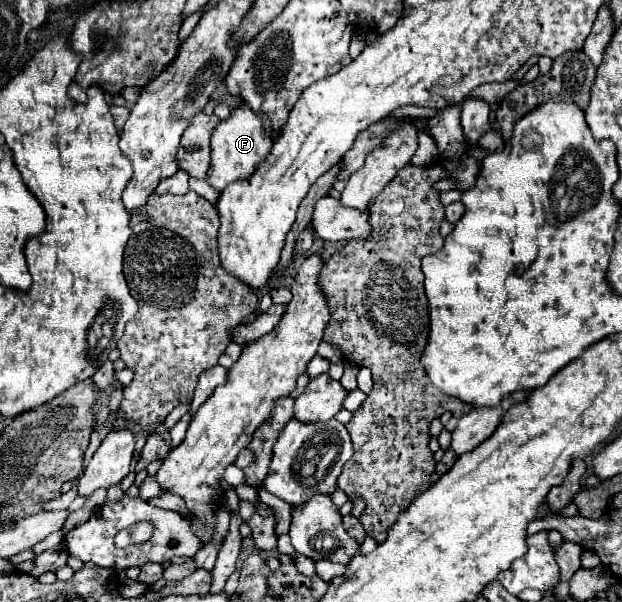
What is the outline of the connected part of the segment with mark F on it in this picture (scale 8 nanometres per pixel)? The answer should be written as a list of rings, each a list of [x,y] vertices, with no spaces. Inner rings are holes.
[[[241,103],[231,111],[227,119],[223,119],[213,135],[211,135],[211,167],[207,175],[207,183],[217,191],[223,191],[229,183],[237,181],[239,177],[249,177],[257,169],[259,163],[269,155],[273,147],[271,139],[271,123],[263,119],[263,115],[255,115],[247,103]]]

